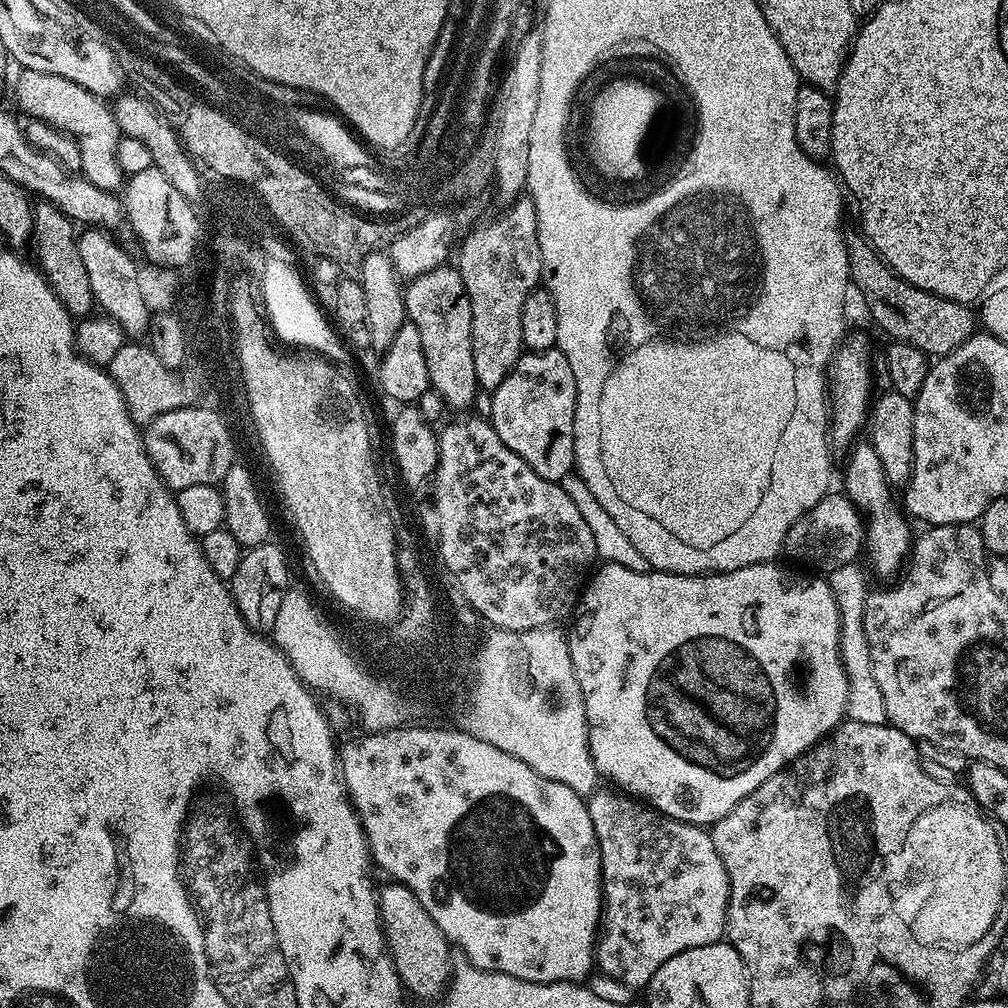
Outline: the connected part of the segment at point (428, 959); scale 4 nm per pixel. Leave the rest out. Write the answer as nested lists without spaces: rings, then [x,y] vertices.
[[[388,882],[384,889],[381,887],[378,903],[386,952],[392,965],[396,967],[400,983],[411,995],[413,992],[424,1000],[435,1001],[445,991],[452,971],[448,939],[442,934],[442,930],[438,930],[438,926],[434,926],[434,918],[426,914],[422,902],[418,902],[418,898],[414,898],[414,894],[404,884]]]

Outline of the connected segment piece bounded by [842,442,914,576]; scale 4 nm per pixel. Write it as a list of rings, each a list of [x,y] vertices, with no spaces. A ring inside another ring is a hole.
[[[857,443],[847,453],[847,456],[848,465],[844,468],[844,485],[842,485],[842,488],[848,499],[860,509],[863,519],[866,521],[866,531],[862,541],[863,547],[866,549],[866,556],[868,552],[868,560],[872,563],[872,568],[878,575],[892,576],[896,571],[897,575],[905,567],[914,539],[914,532],[908,529],[908,523],[910,523],[909,517],[902,511],[897,497],[896,500],[892,497],[892,491],[894,491],[893,485],[889,483],[886,474],[883,472],[882,461],[878,458],[878,454],[875,453],[872,443]]]

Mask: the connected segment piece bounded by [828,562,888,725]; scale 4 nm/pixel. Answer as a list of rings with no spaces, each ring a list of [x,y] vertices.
[[[854,562],[829,573],[828,581],[840,608],[840,660],[848,677],[848,704],[845,715],[858,722],[875,725],[887,723],[886,706],[882,690],[874,679],[869,643],[866,642],[865,634],[865,604],[870,586],[866,584],[863,570]]]

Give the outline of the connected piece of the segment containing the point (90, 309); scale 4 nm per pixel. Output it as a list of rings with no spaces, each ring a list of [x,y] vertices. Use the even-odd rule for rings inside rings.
[[[40,200],[32,209],[32,238],[30,248],[36,251],[35,263],[48,280],[62,302],[62,306],[74,318],[87,318],[93,315],[96,299],[90,290],[90,274],[82,263],[82,254],[78,254],[78,232],[73,221],[58,206],[49,200]]]

